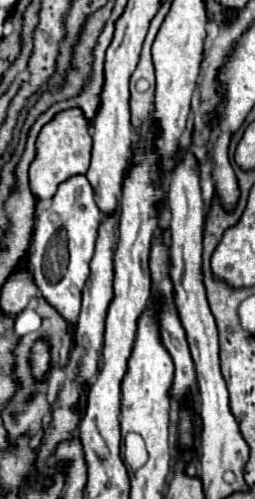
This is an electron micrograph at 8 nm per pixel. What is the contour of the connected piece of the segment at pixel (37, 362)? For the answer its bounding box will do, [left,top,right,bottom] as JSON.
[32,341,50,377]

